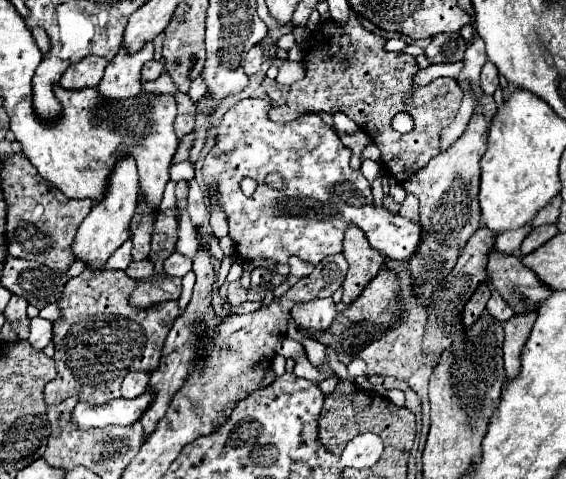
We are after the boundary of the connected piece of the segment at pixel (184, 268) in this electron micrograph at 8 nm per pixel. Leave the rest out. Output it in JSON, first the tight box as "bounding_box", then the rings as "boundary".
{"bounding_box":[164,252,192,276],"boundary":[[[174,252],[174,255],[170,255],[167,258],[167,263],[164,263],[165,272],[170,276],[182,276],[186,272],[190,272],[192,268],[192,260]]]}

